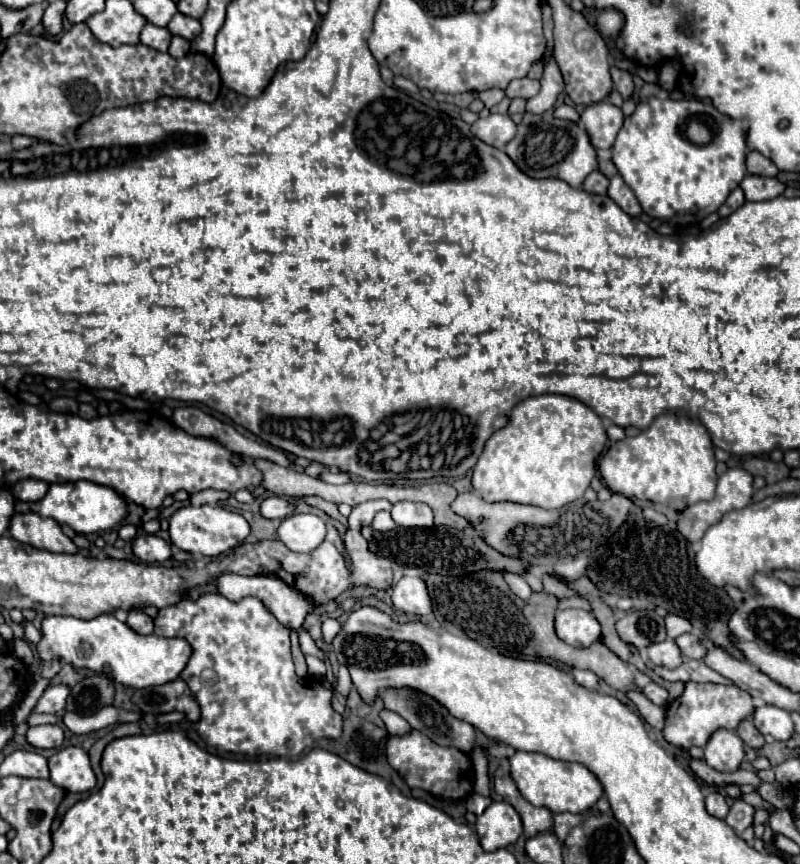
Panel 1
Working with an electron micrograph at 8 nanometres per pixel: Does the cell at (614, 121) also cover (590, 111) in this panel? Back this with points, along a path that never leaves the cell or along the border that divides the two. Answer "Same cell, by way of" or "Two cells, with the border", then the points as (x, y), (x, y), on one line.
Same cell, by way of (616, 117)

